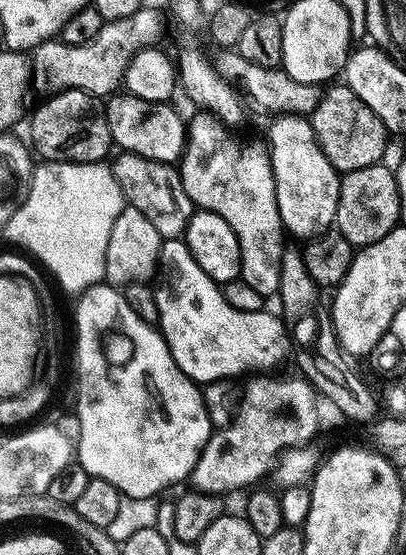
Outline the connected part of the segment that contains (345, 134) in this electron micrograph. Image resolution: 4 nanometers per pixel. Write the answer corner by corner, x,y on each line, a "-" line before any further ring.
347,84
336,85
329,85
321,93
320,102
310,115
314,136
322,152
326,152
326,160
330,160
330,164
341,175
383,163
390,132
384,127
382,120
378,120
378,116
374,116
374,112
370,112
366,104
362,104
362,100

